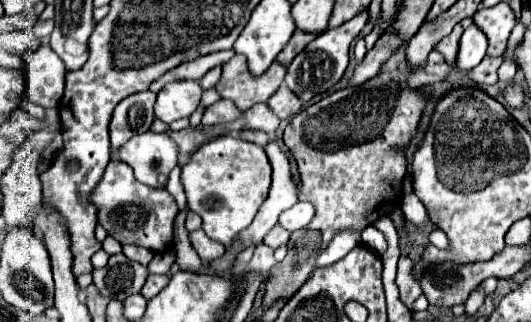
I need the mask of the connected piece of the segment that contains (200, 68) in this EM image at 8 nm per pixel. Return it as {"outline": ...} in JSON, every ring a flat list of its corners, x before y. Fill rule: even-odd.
{"outline":[[222,50,222,52,214,52,214,54,206,54,200,56,192,62,184,62,180,66,176,66,174,70,166,72,162,78,154,80,150,90,152,92,160,92,168,82,176,82,176,80,200,80,210,68,214,66,222,66,224,62,228,62,236,52,234,50]]}

